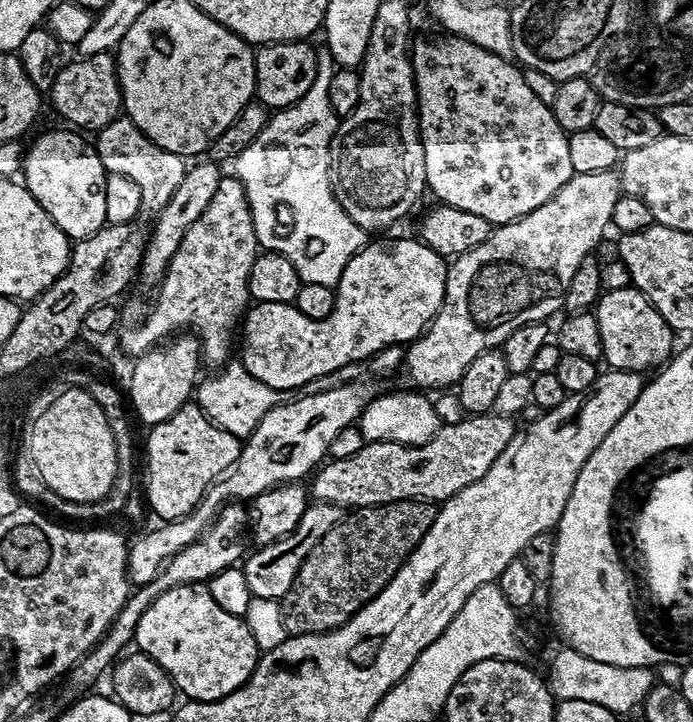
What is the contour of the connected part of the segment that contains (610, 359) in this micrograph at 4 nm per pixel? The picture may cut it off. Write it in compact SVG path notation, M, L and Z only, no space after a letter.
M637 288L604 292L594 305L598 334L602 334L602 360L609 369L622 372L647 373L647 368L655 369L663 365L673 355L671 326L658 314L658 310Z

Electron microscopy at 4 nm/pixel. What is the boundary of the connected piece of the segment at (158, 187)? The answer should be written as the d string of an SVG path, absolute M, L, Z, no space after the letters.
M119 116L109 126L104 127L95 135L94 143L96 153L108 175L121 174L138 186L142 194L140 213L143 217L154 218L160 213L185 177L188 167L185 157L150 142L150 138L142 134L137 124L127 116Z

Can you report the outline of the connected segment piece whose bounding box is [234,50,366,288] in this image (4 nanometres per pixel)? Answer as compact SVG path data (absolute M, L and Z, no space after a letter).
M327 50L317 51L316 61L318 70L314 74L310 90L306 90L298 102L269 115L262 134L258 134L258 138L254 138L254 142L250 142L250 146L236 157L234 175L246 190L257 245L261 249L290 258L290 263L294 270L298 270L303 283L332 288L342 280L342 270L346 270L352 255L364 247L366 232L349 218L346 210L342 210L330 186L330 142L338 123L336 111L330 106L330 78L334 65L332 55Z

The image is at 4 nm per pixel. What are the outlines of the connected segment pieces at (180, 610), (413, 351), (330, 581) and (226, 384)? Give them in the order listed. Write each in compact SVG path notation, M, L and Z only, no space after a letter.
M207 583L176 585L157 597L137 624L134 644L139 651L154 658L166 674L170 674L177 693L184 695L185 692L188 700L220 700L229 696L252 677L256 662L262 655L243 618L226 614L226 610L222 610L209 594Z
M615 171L575 173L570 182L566 182L554 198L538 206L538 210L530 210L530 214L522 218L493 227L484 244L455 257L448 268L444 301L438 314L403 353L402 372L408 375L412 383L409 385L420 390L455 385L478 354L499 349L518 326L539 324L547 321L547 316L561 311L564 291L570 286L570 278L574 278L574 270L578 270L582 258L586 258L596 243L606 236L612 223L614 202L618 202L621 194L620 178Z
M399 500L393 504L349 511L322 537L318 546L306 554L298 574L294 574L294 582L290 582L290 590L286 590L279 600L282 622L286 622L289 636L305 636L341 628L363 604L370 602L388 585L390 578L394 578L406 557L414 551L418 542L422 542L426 530L430 530L437 511L437 505L426 500Z
M228 362L219 369L217 376L208 376L199 381L198 387L194 392L195 403L199 404L201 410L208 415L209 420L225 428L230 434L246 438L266 418L266 414L274 406L282 402L281 389L266 386L266 382L258 382L246 370L242 362Z

